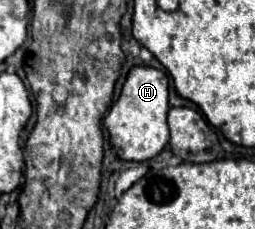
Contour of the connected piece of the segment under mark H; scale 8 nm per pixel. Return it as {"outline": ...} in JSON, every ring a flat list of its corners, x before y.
{"outline":[[134,67,130,69,120,97,112,103,104,117,104,127,110,133,110,143,116,149,118,157,124,161,148,161,156,157,164,145,168,143,168,125,166,125,166,115,168,115,168,77,164,71,154,69,154,67]]}

